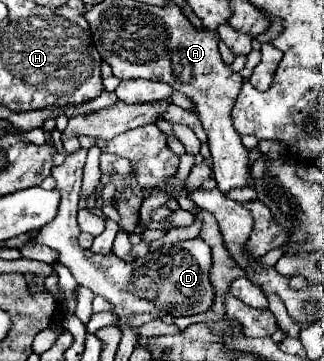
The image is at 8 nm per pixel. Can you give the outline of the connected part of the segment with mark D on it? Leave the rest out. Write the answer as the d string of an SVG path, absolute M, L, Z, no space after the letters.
M81 148L75 154L69 154L63 166L55 166L53 178L57 180L57 188L61 194L57 216L41 228L39 236L35 238L39 244L45 244L59 252L59 262L69 268L73 278L79 286L89 288L93 294L103 296L111 302L111 312L119 318L125 318L131 326L141 326L145 322L163 318L163 316L195 316L201 312L211 310L215 292L209 282L211 270L211 248L201 240L185 240L177 244L165 244L163 250L151 252L137 262L123 262L113 252L107 258L99 258L91 250L79 246L79 226L77 226L77 202L81 192L81 178L83 178L83 164L85 164L87 150Z

